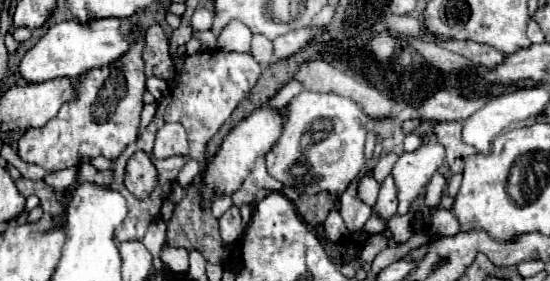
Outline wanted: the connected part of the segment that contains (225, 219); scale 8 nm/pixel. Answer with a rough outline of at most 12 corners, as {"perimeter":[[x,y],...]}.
{"perimeter":[[230,207],[220,217],[224,243],[234,243],[244,233],[240,209]]}

